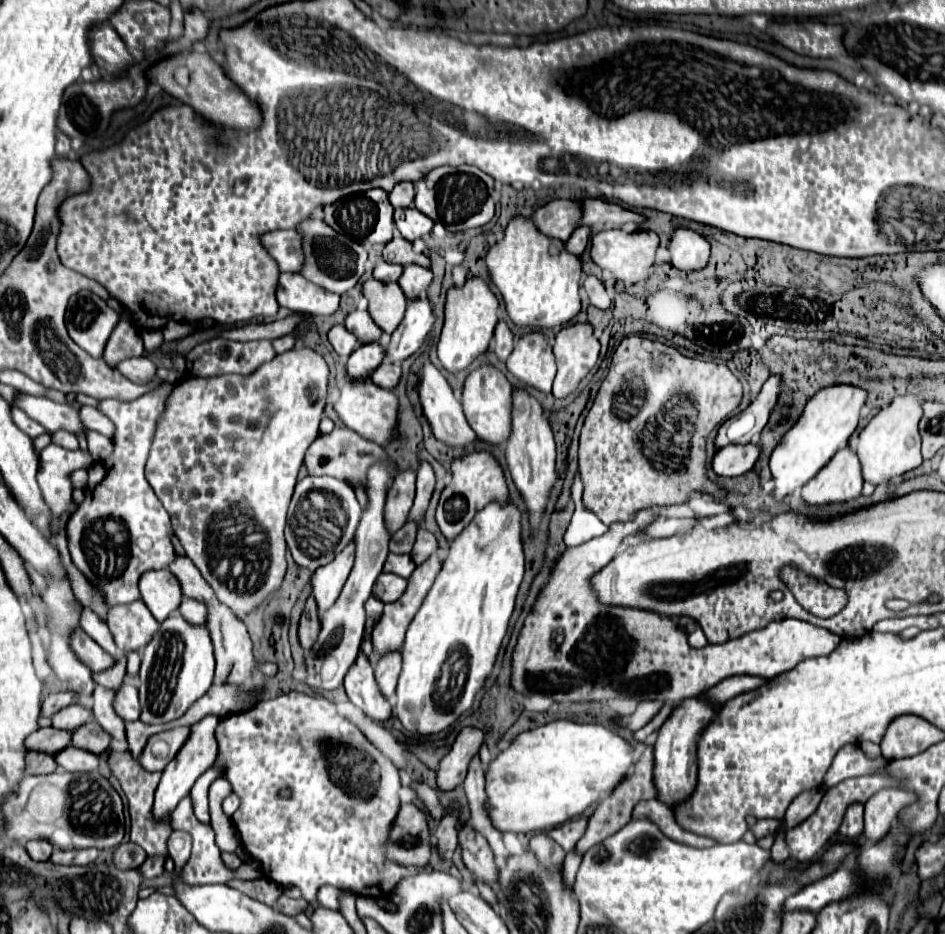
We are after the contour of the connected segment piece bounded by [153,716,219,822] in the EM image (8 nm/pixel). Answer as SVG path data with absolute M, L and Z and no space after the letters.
M205 716L201 722L191 726L191 736L187 738L185 746L179 750L179 754L163 770L159 788L155 792L155 804L153 804L153 820L155 822L165 822L173 814L175 806L191 792L191 786L195 784L195 780L207 768L213 766L213 762L217 758L217 742L215 742L215 726L217 724L219 724L217 716Z

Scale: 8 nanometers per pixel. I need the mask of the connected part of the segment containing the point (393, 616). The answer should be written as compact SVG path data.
M433 554L427 562L423 562L421 566L415 568L415 572L413 572L411 578L409 578L409 586L407 586L405 594L403 594L397 602L385 604L383 614L381 614L379 622L375 624L375 630L373 630L373 634L371 634L371 638L373 638L373 652L371 652L371 656L367 656L369 662L371 662L371 666L377 666L379 658L381 658L383 654L397 652L397 650L401 648L403 638L405 638L405 630L407 630L409 622L413 620L413 616L417 614L417 610L421 608L421 604L423 604L423 600L425 600L425 596L427 596L427 592L429 592L429 588L433 586L433 580L435 580L435 576L437 576L439 570L441 570L441 560L439 560L437 554Z

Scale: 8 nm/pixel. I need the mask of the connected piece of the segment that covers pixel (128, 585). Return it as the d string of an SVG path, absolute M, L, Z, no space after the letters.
M163 384L137 400L123 402L109 398L99 400L97 406L99 412L115 424L115 434L111 438L113 452L109 458L95 462L87 470L89 480L85 486L85 498L67 522L67 544L73 564L85 574L91 586L103 592L109 610L139 600L139 576L147 570L167 568L175 556L169 540L173 534L169 514L143 474L153 430L171 390L173 384Z

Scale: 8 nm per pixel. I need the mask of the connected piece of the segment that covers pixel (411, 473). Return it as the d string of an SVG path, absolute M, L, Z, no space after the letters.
M409 468L397 472L387 492L387 504L385 504L385 522L389 534L399 530L407 522L413 498L415 498L415 470Z

